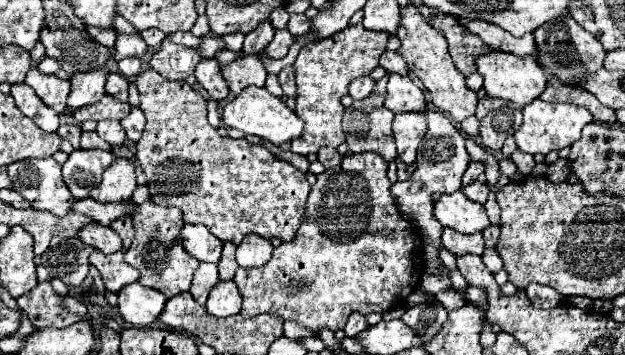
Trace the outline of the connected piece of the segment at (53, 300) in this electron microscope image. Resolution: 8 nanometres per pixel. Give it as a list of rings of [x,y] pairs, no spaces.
[[[39,282],[29,294],[23,294],[17,304],[23,308],[23,312],[29,316],[31,324],[39,328],[65,328],[67,324],[73,324],[77,320],[89,318],[89,316],[77,316],[71,312],[65,312],[61,308],[61,296],[55,290],[47,290],[49,282]]]

